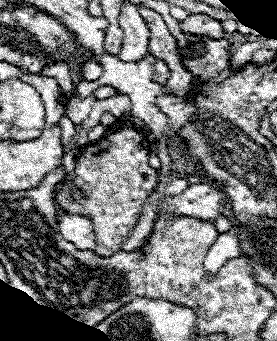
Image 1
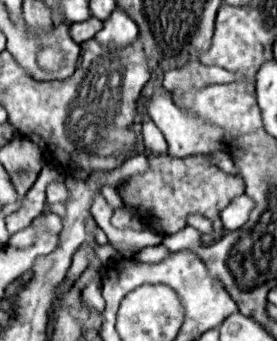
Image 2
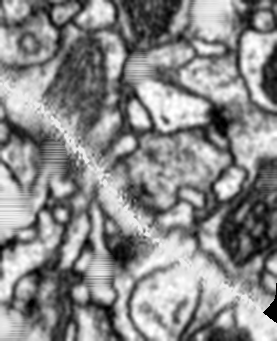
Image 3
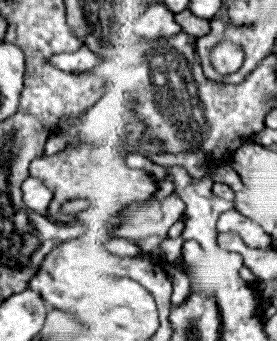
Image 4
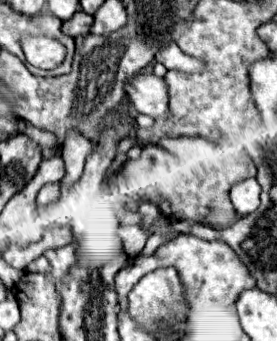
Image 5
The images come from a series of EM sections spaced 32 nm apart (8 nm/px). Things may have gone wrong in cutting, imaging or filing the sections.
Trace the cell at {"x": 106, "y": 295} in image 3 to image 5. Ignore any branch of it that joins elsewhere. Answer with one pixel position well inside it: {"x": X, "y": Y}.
{"x": 113, "y": 267}

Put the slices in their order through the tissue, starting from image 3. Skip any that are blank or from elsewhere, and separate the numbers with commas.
3, 2, 4, 1, 5

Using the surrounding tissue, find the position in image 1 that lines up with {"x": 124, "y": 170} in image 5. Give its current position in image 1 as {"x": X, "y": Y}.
{"x": 143, "y": 146}

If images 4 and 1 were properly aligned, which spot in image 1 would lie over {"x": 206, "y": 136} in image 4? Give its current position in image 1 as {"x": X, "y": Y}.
{"x": 208, "y": 109}

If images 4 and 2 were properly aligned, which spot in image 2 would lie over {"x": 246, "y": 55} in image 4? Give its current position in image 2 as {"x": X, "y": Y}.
{"x": 32, "y": 53}

